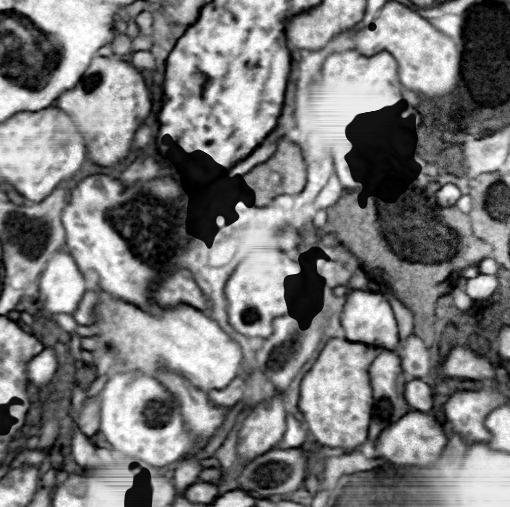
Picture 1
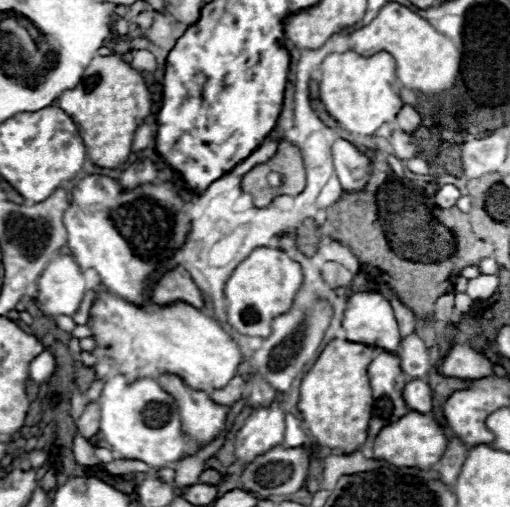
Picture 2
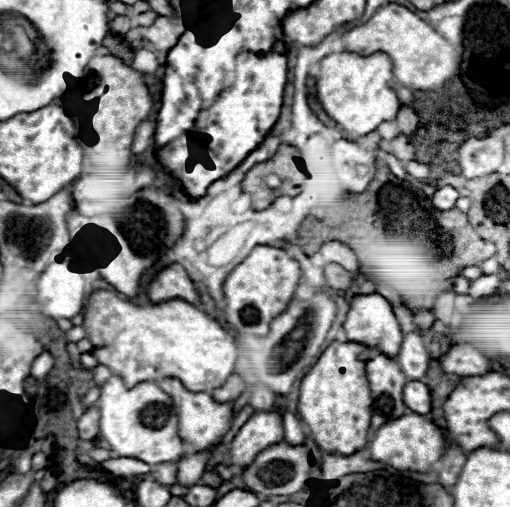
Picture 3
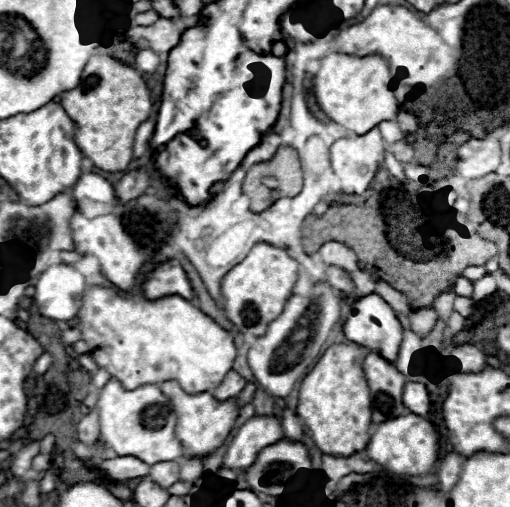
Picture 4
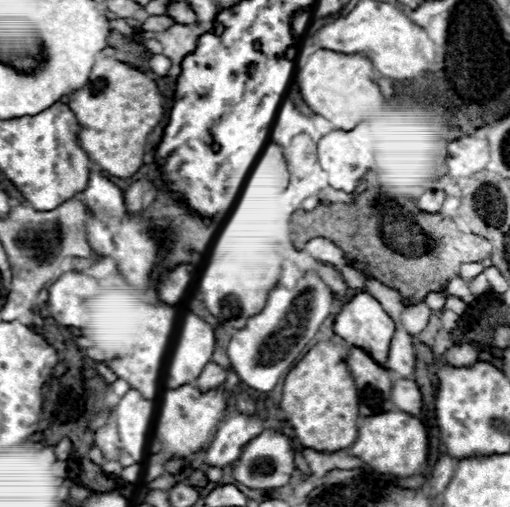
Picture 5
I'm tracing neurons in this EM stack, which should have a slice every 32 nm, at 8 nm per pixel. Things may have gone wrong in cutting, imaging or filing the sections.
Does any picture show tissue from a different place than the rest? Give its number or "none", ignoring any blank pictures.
none

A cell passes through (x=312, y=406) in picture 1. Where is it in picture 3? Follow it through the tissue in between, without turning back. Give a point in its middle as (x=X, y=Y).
(x=335, y=400)

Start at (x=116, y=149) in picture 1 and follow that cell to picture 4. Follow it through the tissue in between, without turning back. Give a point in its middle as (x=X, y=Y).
(x=112, y=101)

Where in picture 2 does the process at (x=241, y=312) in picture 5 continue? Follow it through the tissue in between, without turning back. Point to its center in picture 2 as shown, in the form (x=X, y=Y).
(x=262, y=288)

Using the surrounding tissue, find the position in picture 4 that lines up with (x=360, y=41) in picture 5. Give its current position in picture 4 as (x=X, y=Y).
(x=373, y=46)

